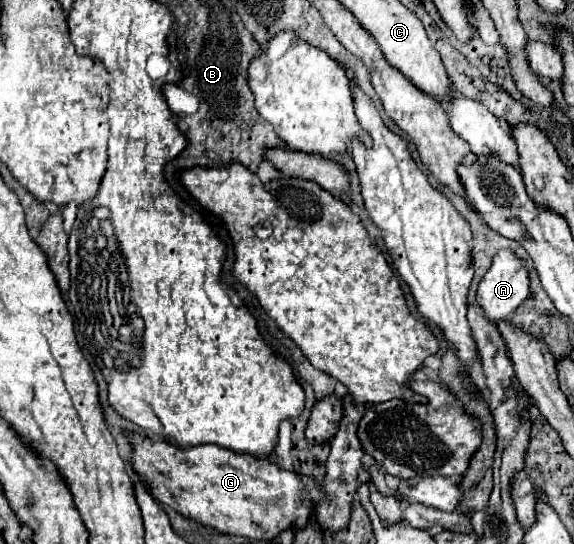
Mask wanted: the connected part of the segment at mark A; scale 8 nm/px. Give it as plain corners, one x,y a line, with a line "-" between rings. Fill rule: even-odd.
500,250
494,256
480,284
482,290
476,292
476,304
494,324
506,320
528,298
526,266
510,250

